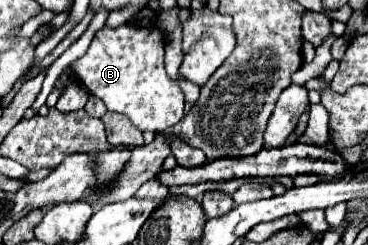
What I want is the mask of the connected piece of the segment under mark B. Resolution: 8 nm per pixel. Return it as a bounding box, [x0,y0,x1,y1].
[70,25,184,133]

